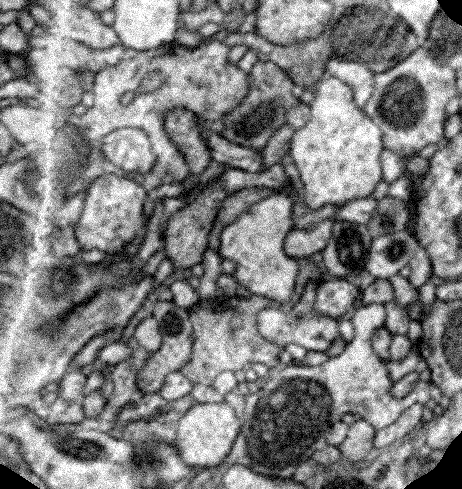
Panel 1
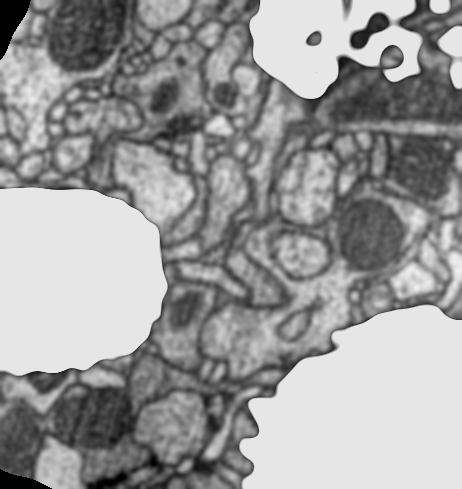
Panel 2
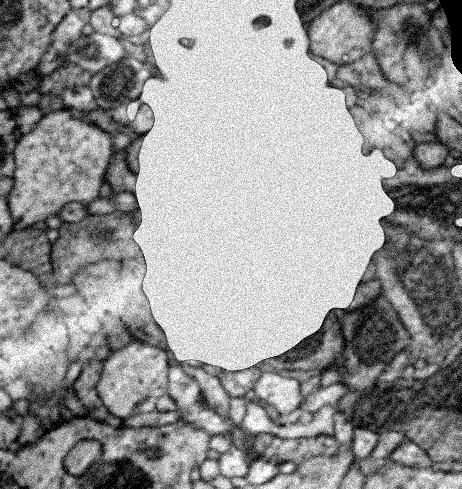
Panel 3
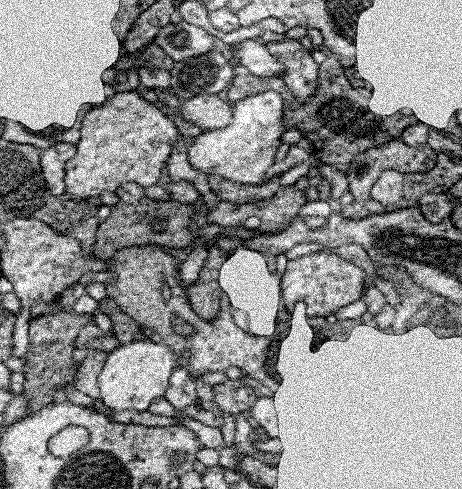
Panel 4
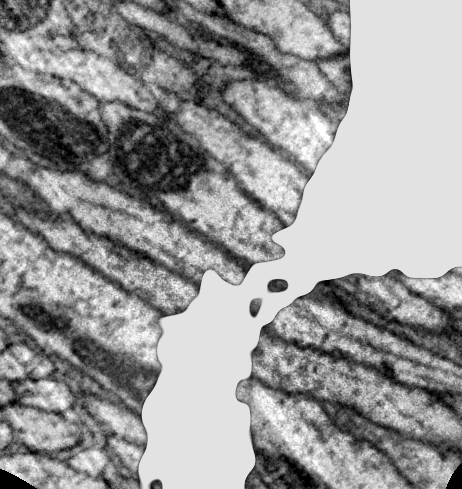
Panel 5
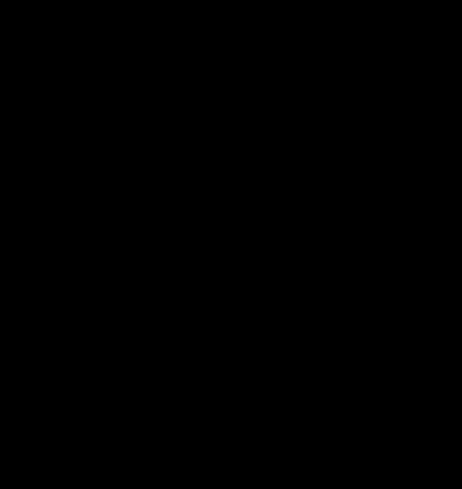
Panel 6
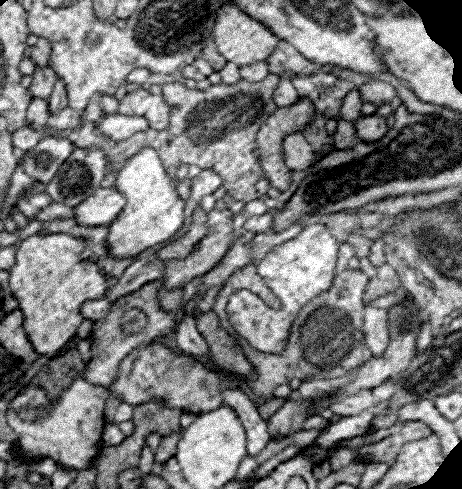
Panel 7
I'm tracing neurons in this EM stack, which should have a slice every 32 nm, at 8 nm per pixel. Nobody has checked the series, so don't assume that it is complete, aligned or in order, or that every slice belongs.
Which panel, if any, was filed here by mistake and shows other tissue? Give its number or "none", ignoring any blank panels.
5

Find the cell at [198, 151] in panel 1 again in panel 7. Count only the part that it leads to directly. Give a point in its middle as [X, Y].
[224, 351]

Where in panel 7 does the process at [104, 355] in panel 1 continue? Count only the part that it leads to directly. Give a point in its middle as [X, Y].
[344, 137]

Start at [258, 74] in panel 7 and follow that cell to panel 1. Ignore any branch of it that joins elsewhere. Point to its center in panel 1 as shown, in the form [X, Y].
[206, 394]

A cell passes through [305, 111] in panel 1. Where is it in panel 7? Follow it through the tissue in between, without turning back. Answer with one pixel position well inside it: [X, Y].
[95, 311]

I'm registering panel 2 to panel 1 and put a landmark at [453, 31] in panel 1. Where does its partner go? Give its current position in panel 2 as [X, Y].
[13, 441]

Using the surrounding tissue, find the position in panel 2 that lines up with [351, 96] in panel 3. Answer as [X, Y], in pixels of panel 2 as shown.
[217, 26]

